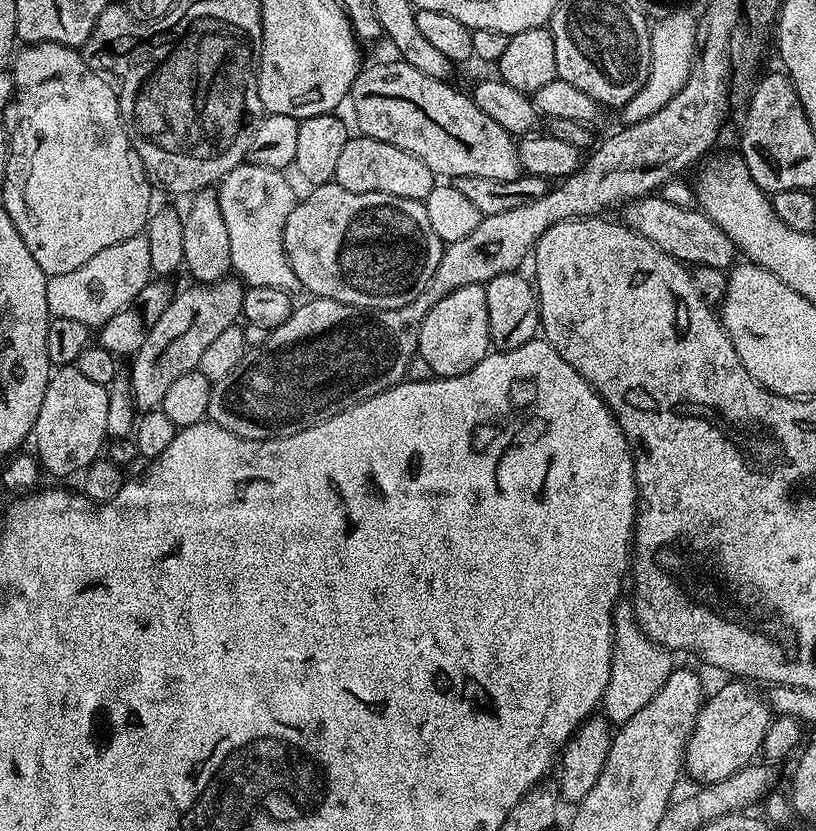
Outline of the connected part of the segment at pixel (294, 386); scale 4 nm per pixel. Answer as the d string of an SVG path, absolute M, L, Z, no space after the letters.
M421 294L406 306L383 310L359 308L337 300L308 298L301 308L300 305L293 307L290 318L286 318L282 326L269 331L268 340L262 347L249 348L233 372L213 383L207 419L243 440L270 440L298 434L329 420L345 408L401 383L409 375L412 356L414 360L420 346L420 327L434 306L428 296Z

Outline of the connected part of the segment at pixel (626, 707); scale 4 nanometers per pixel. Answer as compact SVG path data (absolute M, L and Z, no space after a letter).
M617 603L614 613L612 670L602 701L603 719L612 726L619 726L634 718L634 714L638 714L638 710L642 710L642 706L646 706L646 702L650 702L650 698L662 690L674 667L673 653L644 632L634 619L633 605L624 603Z

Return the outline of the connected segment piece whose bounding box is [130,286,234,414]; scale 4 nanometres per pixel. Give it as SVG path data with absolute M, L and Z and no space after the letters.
M191 286L176 297L171 297L162 310L162 318L147 329L142 346L131 357L132 384L130 395L137 413L157 411L163 405L166 392L170 390L182 374L190 374L200 367L202 353L210 347L210 342L222 334L222 330L233 327L234 308L228 303L232 292L225 286Z

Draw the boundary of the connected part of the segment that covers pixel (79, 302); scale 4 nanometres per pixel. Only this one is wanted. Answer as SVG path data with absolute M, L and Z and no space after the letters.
M141 234L126 238L120 244L106 246L90 262L70 270L70 274L58 274L51 277L46 286L48 311L58 318L74 318L77 322L86 322L90 329L99 329L116 312L135 305L139 294L150 283L150 246L147 235Z

